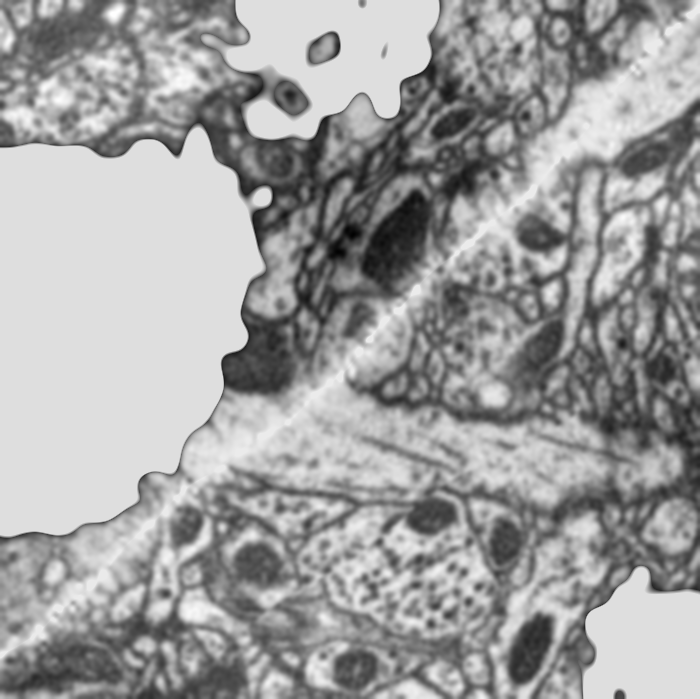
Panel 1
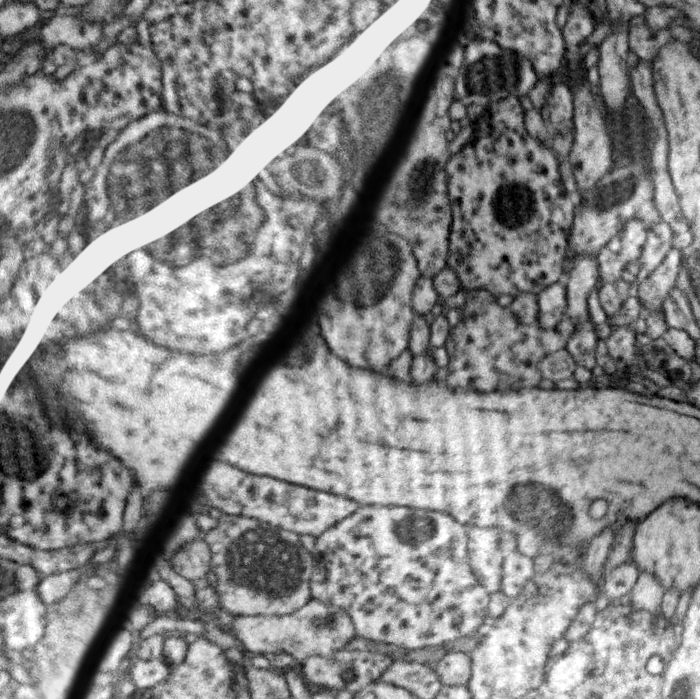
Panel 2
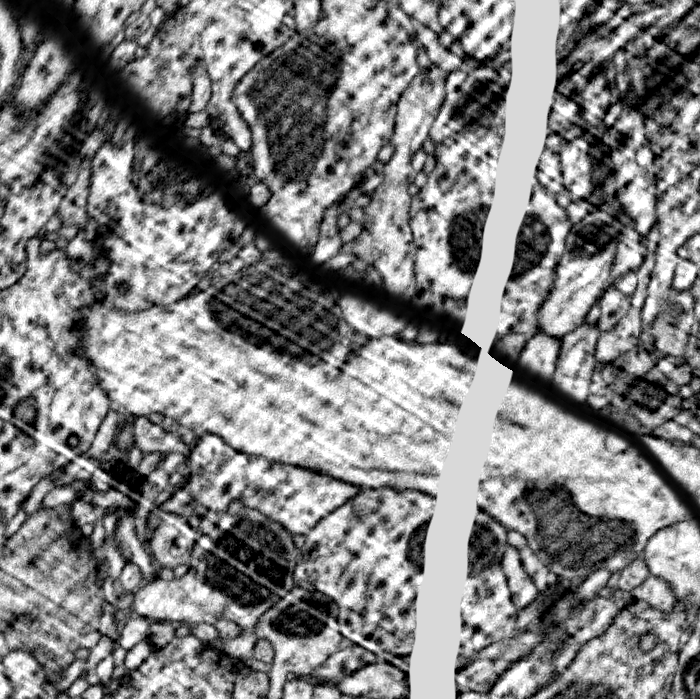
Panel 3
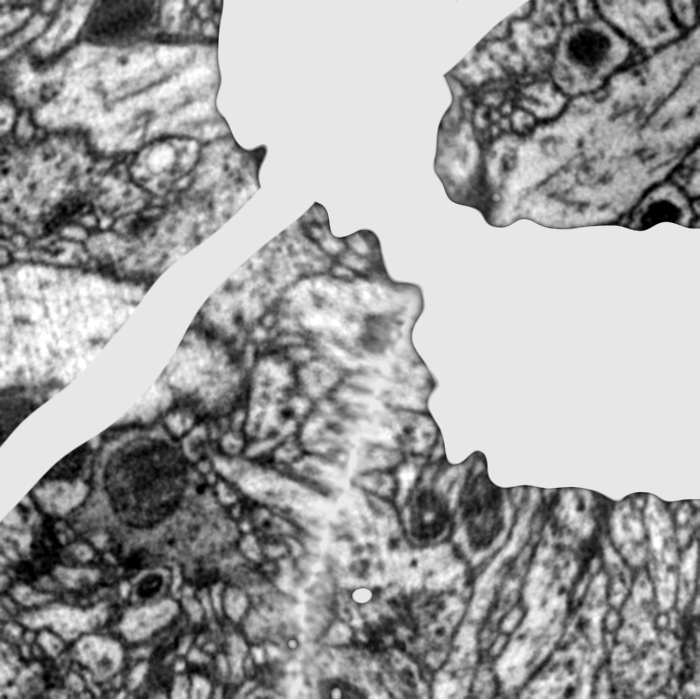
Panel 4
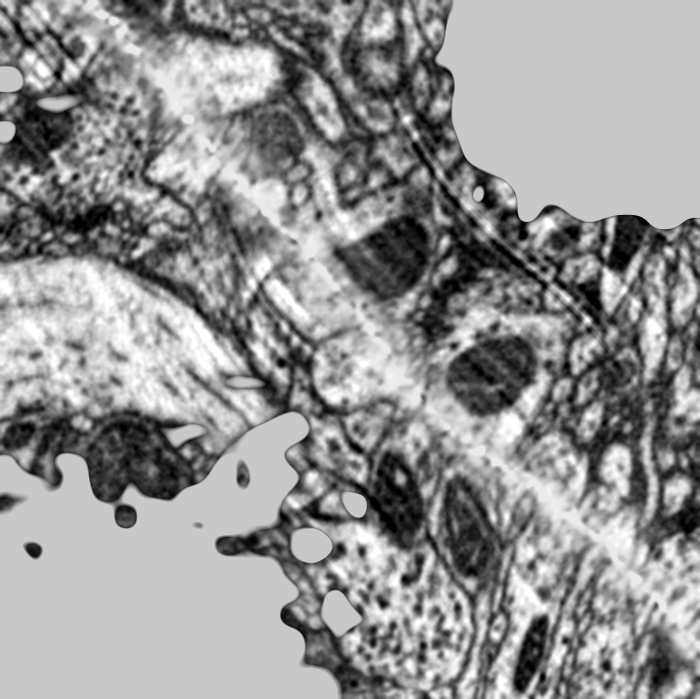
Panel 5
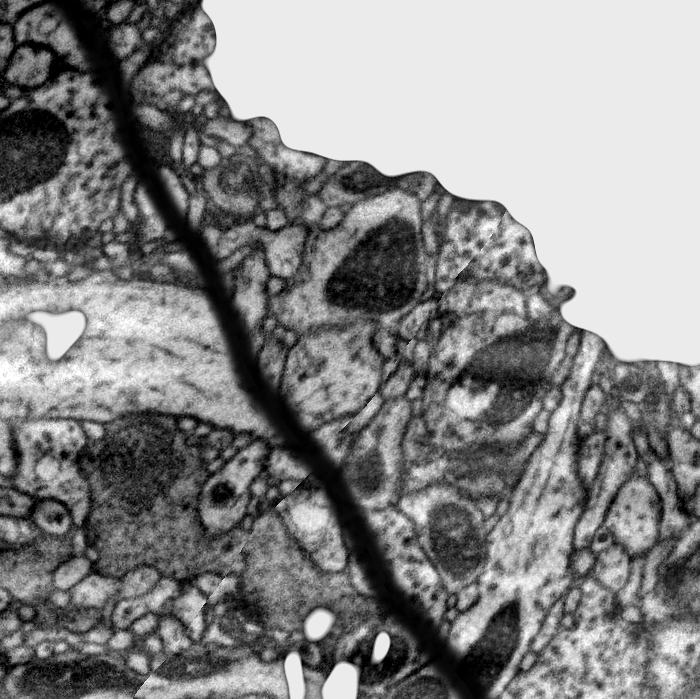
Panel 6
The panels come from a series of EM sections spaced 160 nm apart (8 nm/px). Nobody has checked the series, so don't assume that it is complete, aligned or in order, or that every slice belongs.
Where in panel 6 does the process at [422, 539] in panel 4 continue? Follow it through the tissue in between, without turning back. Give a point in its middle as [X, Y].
[370, 480]

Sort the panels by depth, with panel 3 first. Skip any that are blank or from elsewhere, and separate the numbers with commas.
3, 2, 1, 6, 5, 4

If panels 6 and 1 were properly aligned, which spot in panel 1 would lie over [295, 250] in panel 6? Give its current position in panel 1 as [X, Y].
[324, 239]

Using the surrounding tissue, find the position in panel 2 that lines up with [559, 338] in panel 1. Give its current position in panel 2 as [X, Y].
[568, 330]

